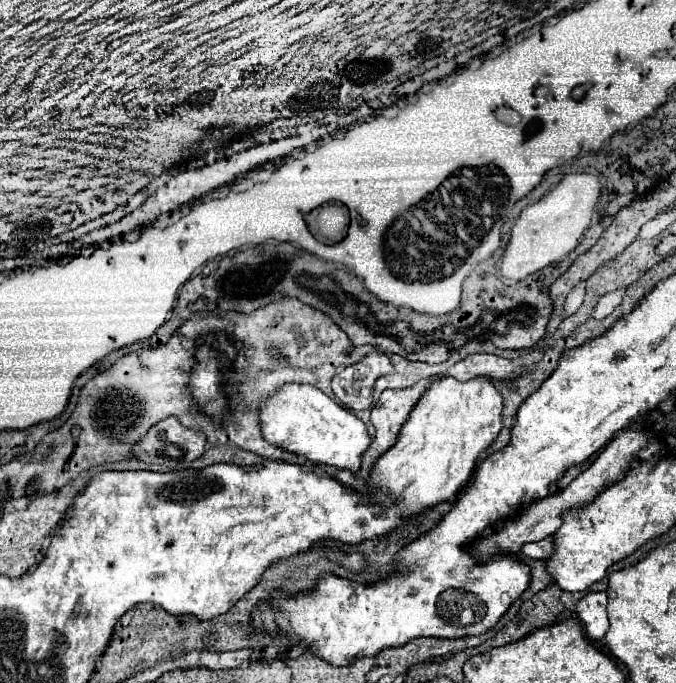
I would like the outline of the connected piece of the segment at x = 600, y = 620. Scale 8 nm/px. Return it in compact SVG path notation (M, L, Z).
M591 592L585 594L577 606L575 612L585 626L585 632L593 640L601 640L609 628L607 620L607 594L605 592Z

